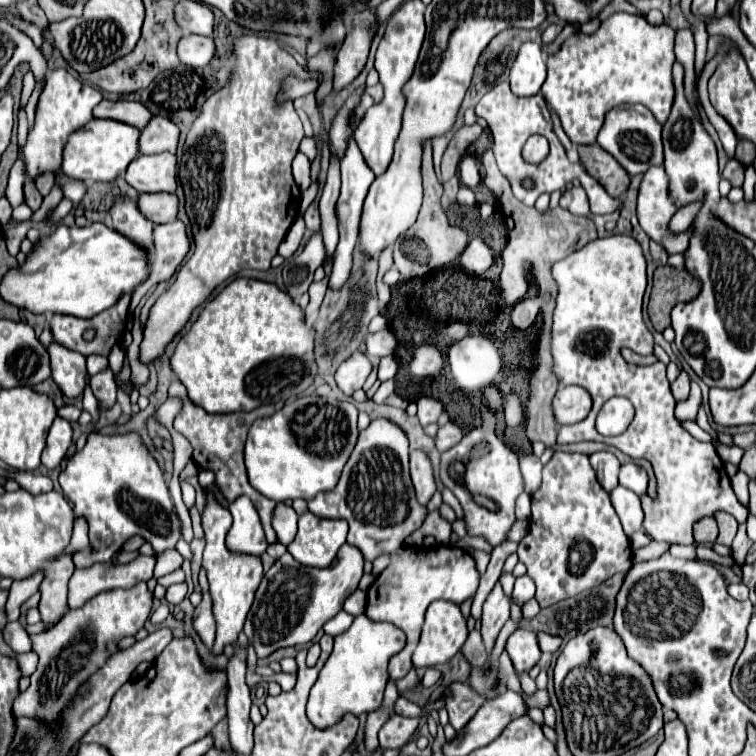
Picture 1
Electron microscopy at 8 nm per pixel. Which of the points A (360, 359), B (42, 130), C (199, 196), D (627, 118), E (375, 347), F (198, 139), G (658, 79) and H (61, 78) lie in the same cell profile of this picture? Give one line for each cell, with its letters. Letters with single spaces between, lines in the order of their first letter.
A
B H
C F
D
E
G

